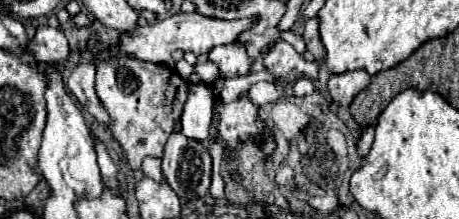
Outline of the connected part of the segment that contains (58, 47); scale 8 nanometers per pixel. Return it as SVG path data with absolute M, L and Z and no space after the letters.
M39 27L25 49L29 49L39 63L59 63L69 57L69 43L65 35L53 27Z

